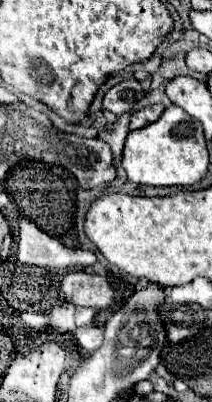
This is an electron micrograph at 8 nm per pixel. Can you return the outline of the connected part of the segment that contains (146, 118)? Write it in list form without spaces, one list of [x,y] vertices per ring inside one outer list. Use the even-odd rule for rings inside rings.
[[[149,105],[149,107],[133,113],[133,115],[131,115],[131,121],[129,121],[129,129],[141,129],[141,127],[153,123],[155,119],[161,117],[163,109],[165,109],[163,105]]]

